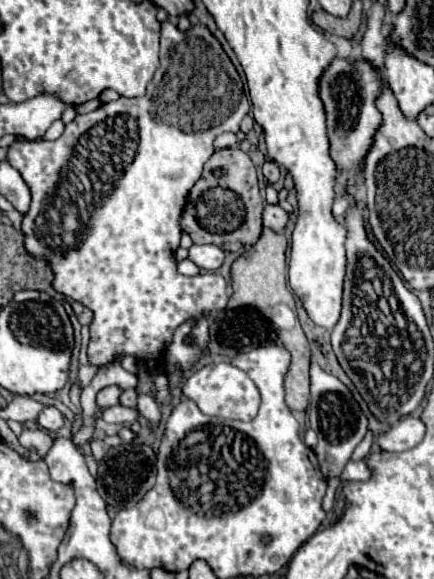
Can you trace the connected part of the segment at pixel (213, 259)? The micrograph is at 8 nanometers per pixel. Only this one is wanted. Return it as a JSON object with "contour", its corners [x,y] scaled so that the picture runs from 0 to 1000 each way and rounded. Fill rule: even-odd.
{"contour":[[[447,421],[438,428],[433,446],[447,449],[465,466],[502,466],[516,453],[516,432],[493,425],[493,421],[470,421],[470,425]]]}

